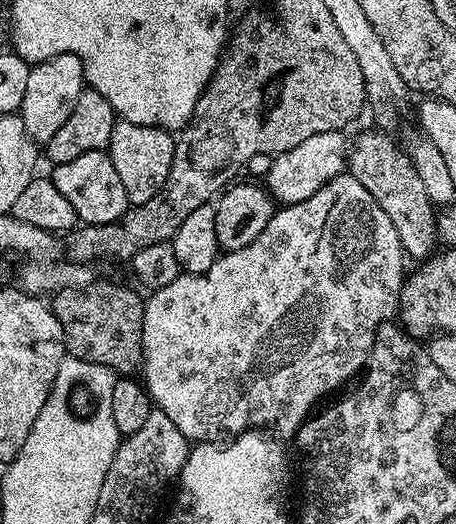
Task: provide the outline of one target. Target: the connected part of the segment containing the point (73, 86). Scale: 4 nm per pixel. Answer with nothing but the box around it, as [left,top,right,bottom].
[20,53,85,145]

